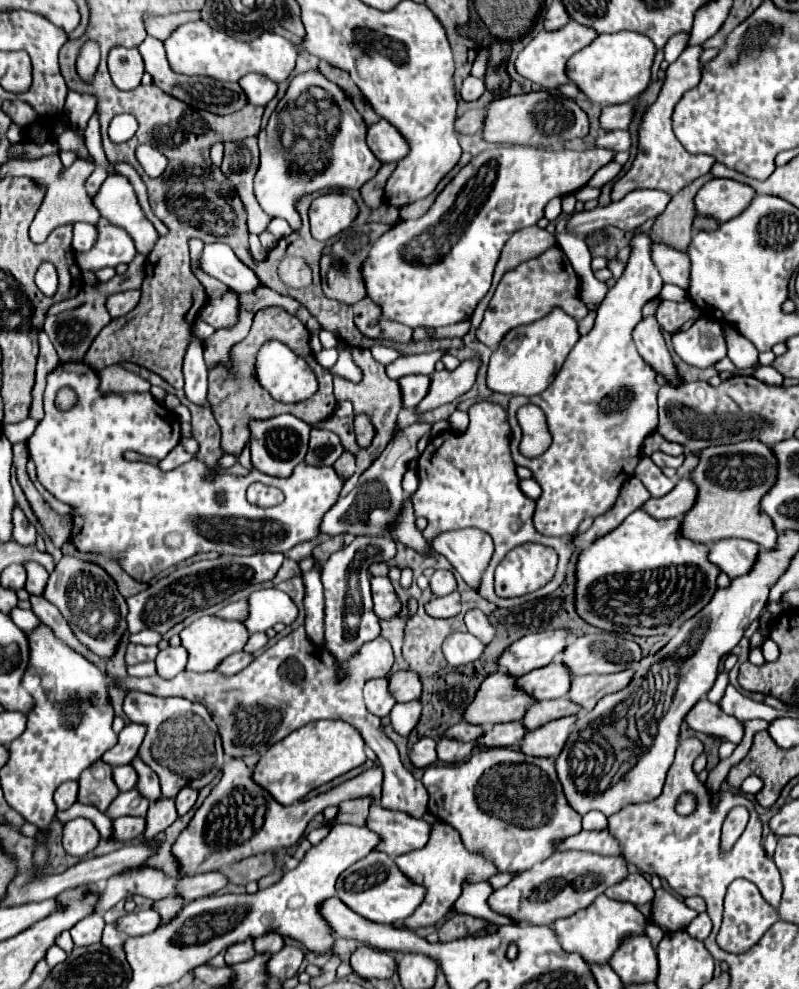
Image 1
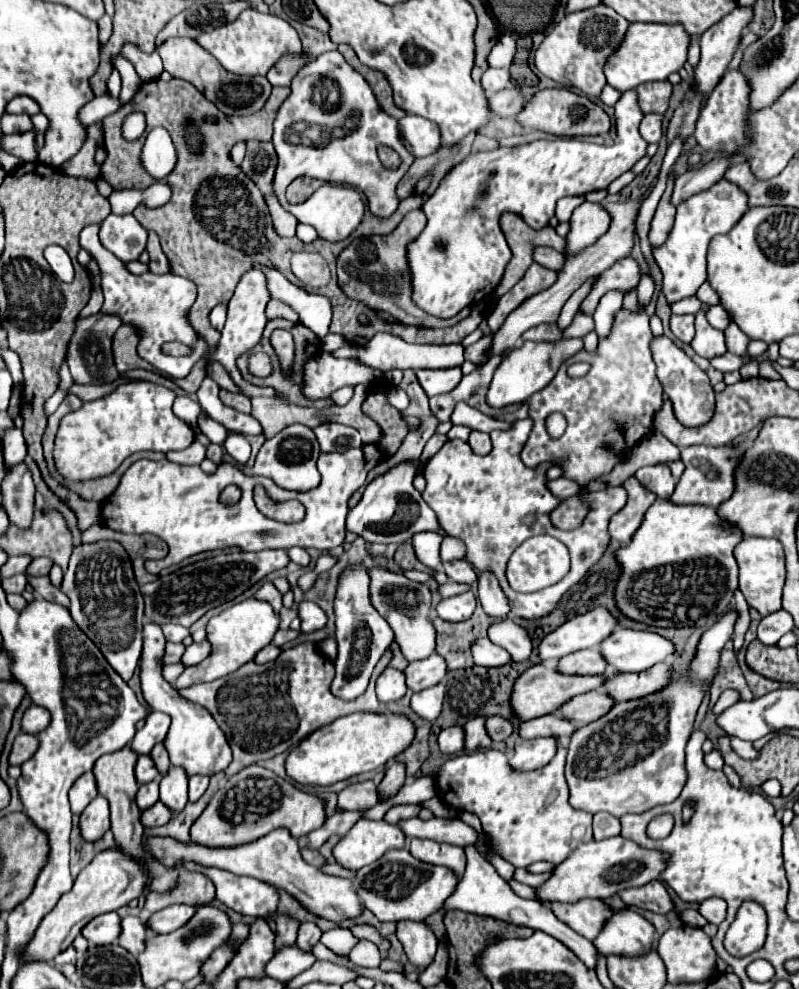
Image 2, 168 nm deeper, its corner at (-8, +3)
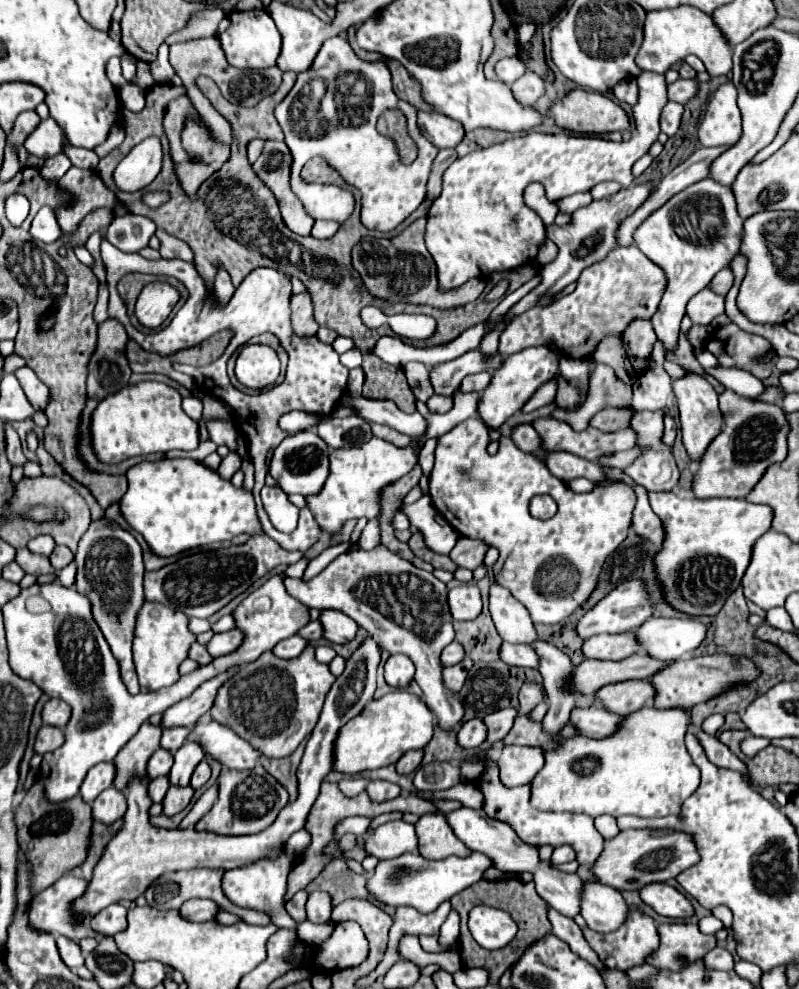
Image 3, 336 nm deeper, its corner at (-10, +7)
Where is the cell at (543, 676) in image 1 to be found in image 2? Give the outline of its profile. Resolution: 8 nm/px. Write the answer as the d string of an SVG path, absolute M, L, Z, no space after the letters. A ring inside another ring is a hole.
M584 649L562 657L556 669L562 675L602 675L606 671L606 661L602 661L596 649Z

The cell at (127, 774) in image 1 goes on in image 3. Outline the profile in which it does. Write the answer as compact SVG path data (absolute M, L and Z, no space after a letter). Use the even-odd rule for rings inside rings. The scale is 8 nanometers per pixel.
M158 749L158 751L150 757L146 771L148 771L150 779L156 779L156 777L160 777L160 775L168 775L170 769L172 769L172 763L174 763L174 755L168 753L166 749Z

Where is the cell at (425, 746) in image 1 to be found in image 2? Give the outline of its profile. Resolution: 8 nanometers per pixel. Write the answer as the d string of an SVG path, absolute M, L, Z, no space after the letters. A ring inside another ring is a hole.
M448 727L438 735L438 749L446 755L462 753L462 727Z

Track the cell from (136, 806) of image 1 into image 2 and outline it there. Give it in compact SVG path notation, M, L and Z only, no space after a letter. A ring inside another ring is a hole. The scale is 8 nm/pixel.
M158 781L144 783L136 793L136 805L138 809L150 809L154 803L158 803Z

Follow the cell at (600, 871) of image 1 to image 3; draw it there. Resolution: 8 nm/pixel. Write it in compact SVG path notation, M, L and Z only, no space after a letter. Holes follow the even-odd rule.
M628 829L606 841L600 861L594 865L596 879L614 889L636 891L650 883L664 883L678 877L700 861L694 837L672 829Z

